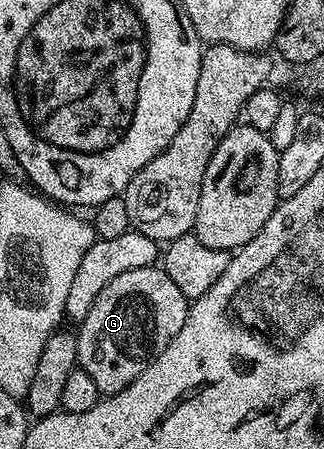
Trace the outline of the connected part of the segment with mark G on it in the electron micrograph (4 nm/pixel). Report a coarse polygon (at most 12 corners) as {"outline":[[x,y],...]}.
{"outline":[[157,265],[120,272],[77,327],[78,366],[119,394],[184,328]]}

